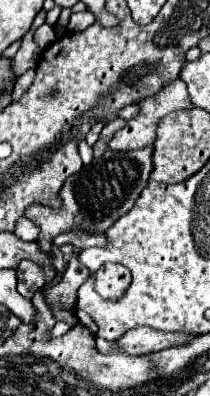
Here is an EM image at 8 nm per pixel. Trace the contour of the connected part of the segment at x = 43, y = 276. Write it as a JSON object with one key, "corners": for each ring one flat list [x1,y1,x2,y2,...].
{"corners":[[20,261,18,269,18,292,25,298,31,299,34,293,46,285,54,277,54,269,40,269,34,261]]}

